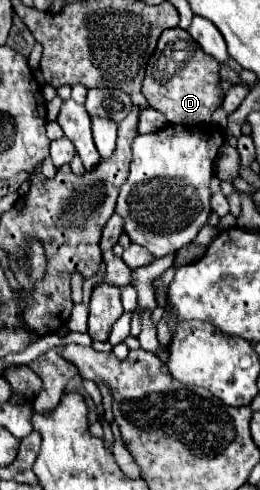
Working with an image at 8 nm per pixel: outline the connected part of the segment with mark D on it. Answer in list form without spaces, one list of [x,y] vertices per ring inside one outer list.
[[[172,28],[160,34],[156,52],[148,60],[142,94],[154,110],[160,110],[172,124],[202,124],[210,122],[224,94],[220,90],[220,62],[212,60],[182,28]]]

